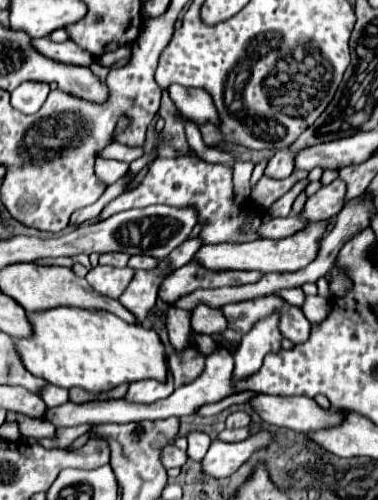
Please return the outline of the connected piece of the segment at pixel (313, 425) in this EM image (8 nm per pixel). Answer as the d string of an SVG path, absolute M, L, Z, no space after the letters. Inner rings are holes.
M258 395L252 399L258 415L278 427L288 427L294 431L318 431L320 427L336 427L344 419L340 409L322 409L310 397L278 397L278 395Z

